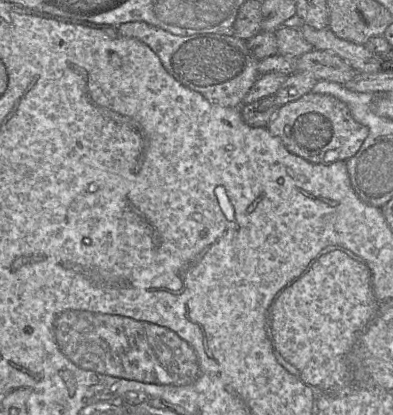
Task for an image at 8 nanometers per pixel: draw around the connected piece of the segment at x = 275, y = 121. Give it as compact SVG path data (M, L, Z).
M307 93L296 101L280 106L269 122L267 129L278 137L285 148L292 154L297 155L314 164L331 164L336 161L347 161L353 157L369 134L369 129L356 122L349 108L337 98L316 93Z

